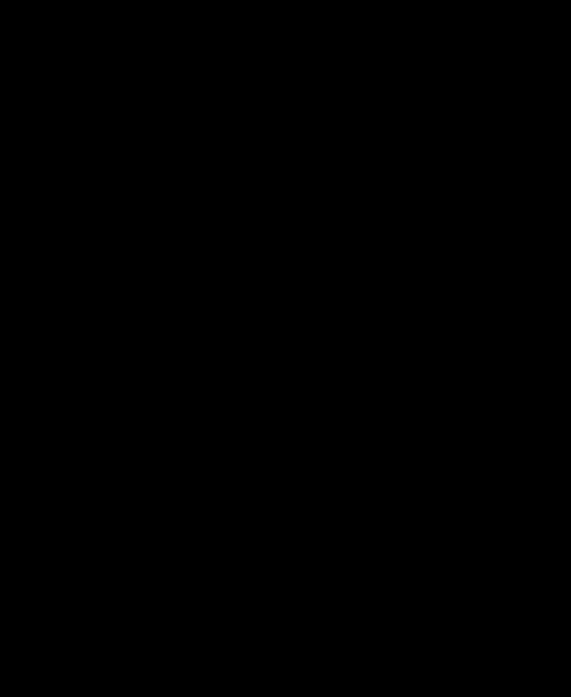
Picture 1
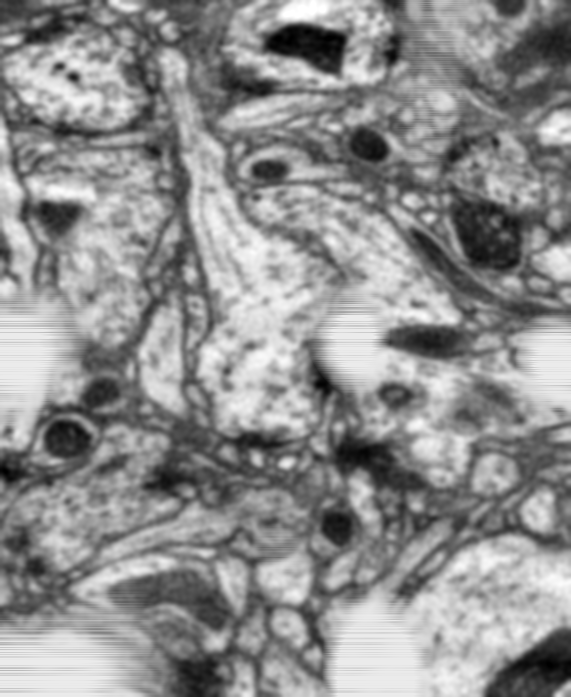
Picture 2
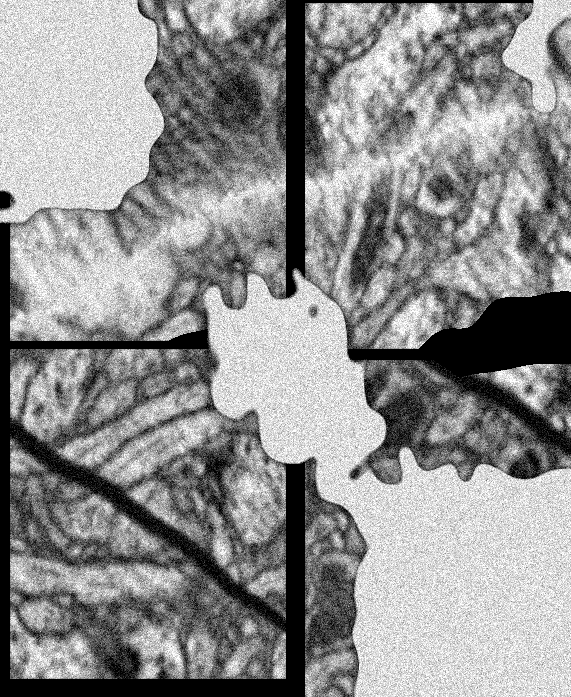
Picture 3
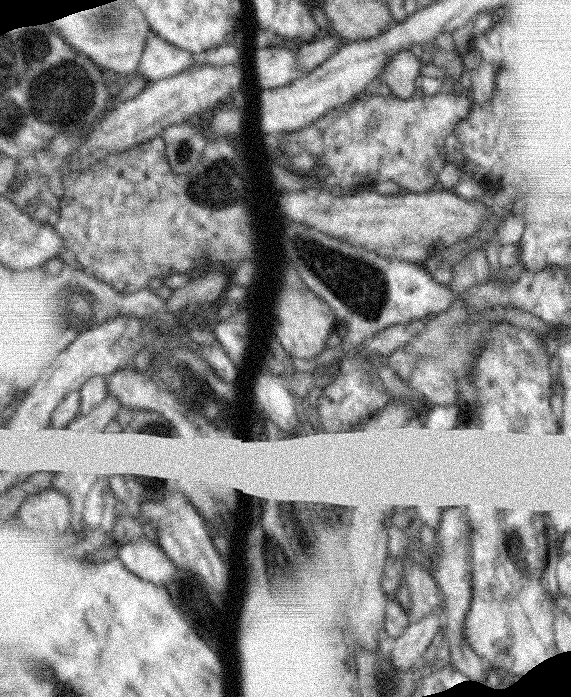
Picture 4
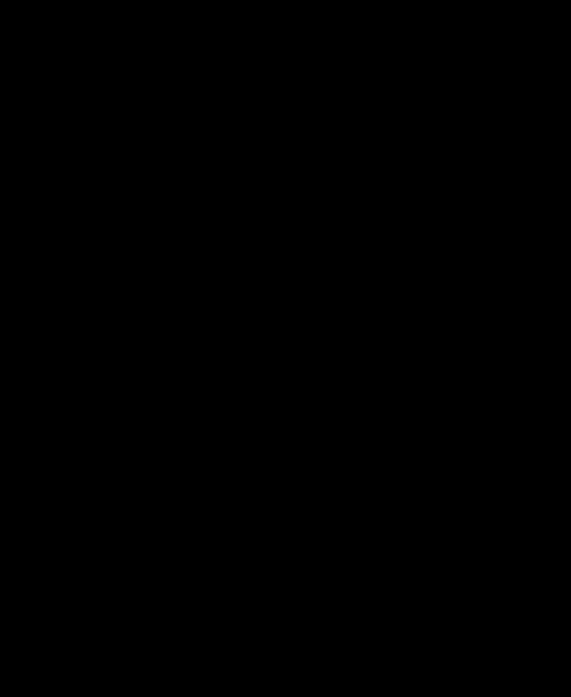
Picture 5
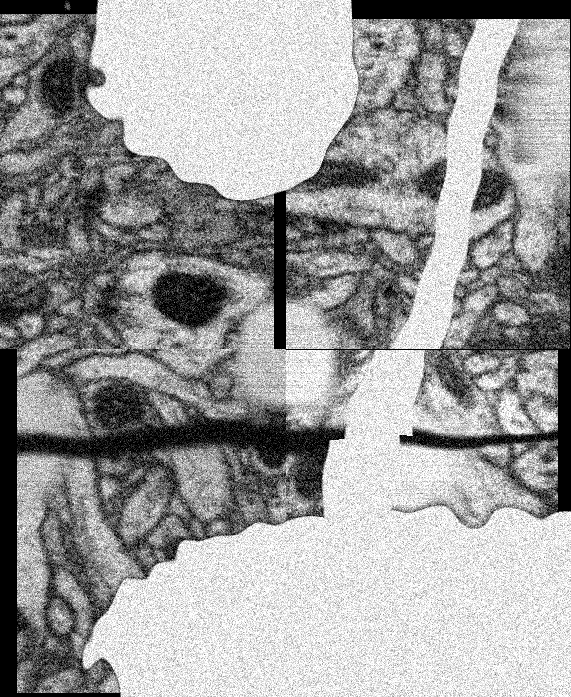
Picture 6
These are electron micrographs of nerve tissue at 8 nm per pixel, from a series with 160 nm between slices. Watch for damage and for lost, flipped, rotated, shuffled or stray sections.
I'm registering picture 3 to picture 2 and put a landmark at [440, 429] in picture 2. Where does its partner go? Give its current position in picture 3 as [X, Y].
[209, 156]

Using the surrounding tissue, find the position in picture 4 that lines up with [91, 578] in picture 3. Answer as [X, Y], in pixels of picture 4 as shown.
[311, 207]

